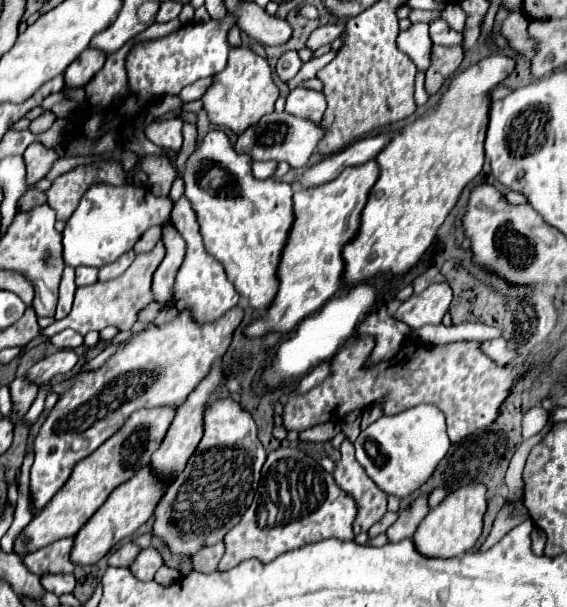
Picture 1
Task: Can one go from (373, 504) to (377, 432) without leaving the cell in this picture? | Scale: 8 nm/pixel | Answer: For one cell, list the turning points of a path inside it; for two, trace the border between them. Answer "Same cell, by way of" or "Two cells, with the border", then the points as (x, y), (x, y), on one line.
Two cells, with the border (353, 443), (358, 463), (363, 467), (366, 475), (387, 496)

